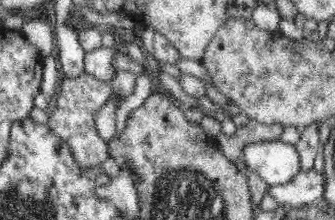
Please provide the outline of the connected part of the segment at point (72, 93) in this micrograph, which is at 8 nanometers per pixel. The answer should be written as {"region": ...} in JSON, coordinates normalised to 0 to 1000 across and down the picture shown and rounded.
{"region":[[[254,323],[227,350],[203,350],[167,445],[167,500],[140,555],[149,591],[161,595],[203,664],[239,759],[293,759],[322,718],[319,655],[304,641],[287,591],[281,509],[316,473],[334,427],[331,377],[299,373]]]}

